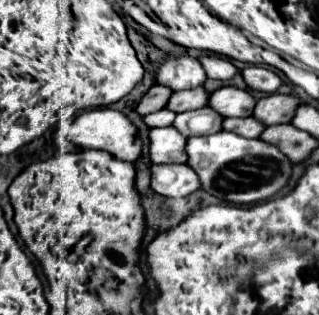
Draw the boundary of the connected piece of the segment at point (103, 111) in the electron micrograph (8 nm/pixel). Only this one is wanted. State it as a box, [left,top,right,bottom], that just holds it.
[68,108,142,162]

